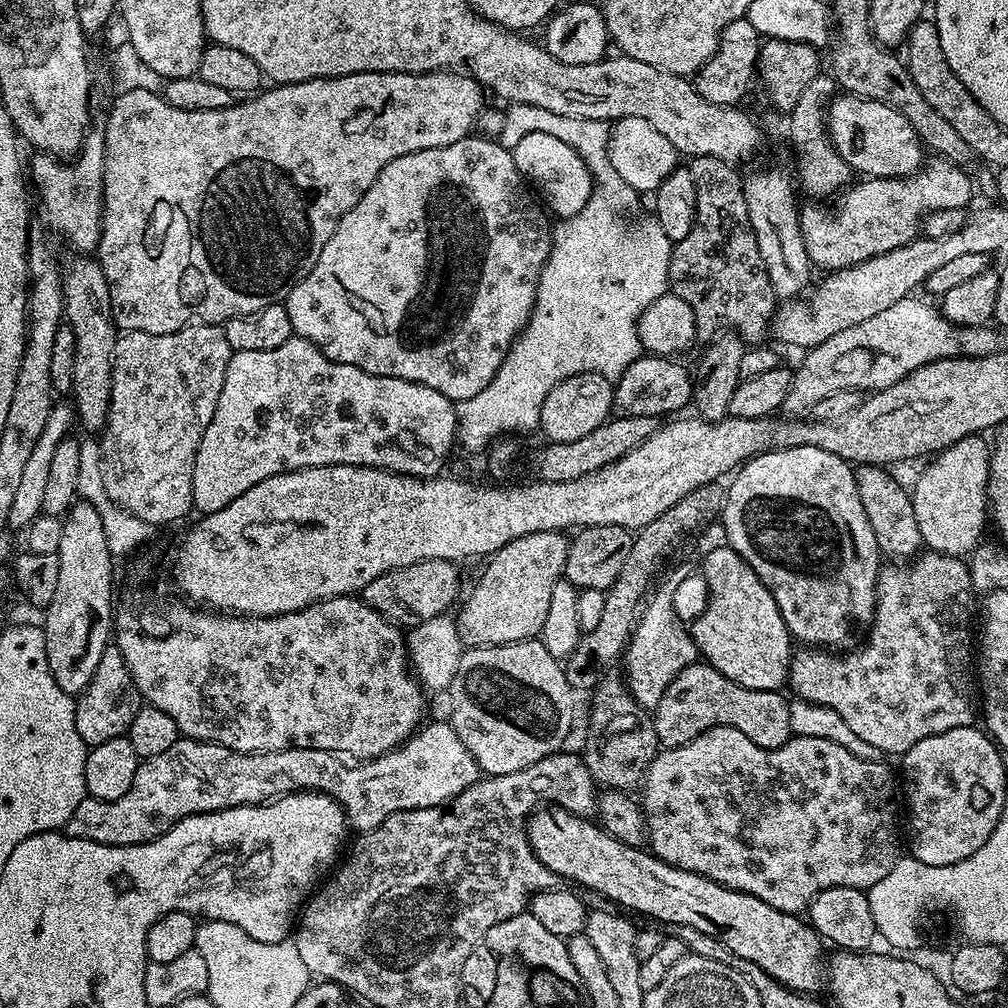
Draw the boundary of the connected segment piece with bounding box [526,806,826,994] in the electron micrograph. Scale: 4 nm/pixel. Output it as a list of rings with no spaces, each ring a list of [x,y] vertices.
[[[537,807],[528,817],[526,827],[528,841],[534,854],[556,877],[564,879],[565,876],[566,879],[573,880],[574,883],[581,884],[582,887],[589,888],[590,891],[597,892],[598,895],[605,896],[616,904],[621,904],[621,906],[616,905],[621,909],[629,908],[629,910],[624,909],[629,913],[641,912],[642,915],[649,916],[652,920],[661,920],[664,924],[702,930],[702,934],[710,934],[726,946],[730,946],[730,950],[734,950],[738,958],[746,958],[762,966],[762,970],[766,970],[770,978],[774,978],[782,986],[793,988],[796,992],[816,994],[819,993],[819,988],[825,987],[826,964],[823,959],[820,961],[822,937],[799,915],[779,912],[774,910],[774,906],[762,902],[762,898],[754,898],[745,892],[735,892],[710,878],[670,866],[643,847],[635,848],[618,842],[618,838],[611,836],[605,828],[600,827],[599,823],[575,816],[565,808]]]

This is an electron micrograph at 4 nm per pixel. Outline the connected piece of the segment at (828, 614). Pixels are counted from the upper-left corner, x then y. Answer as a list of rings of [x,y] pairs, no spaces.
[[[818,446],[774,448],[741,464],[731,480],[722,509],[727,547],[734,549],[770,590],[797,641],[825,650],[851,649],[856,627],[871,625],[875,617],[876,579],[882,567],[876,535],[862,510],[862,498],[858,498],[853,465]]]

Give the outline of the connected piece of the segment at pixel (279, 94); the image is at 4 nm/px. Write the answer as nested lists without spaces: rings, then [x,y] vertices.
[[[445,70],[443,72],[363,72],[362,74],[350,74],[349,76],[327,76],[326,78],[314,78],[306,82],[294,82],[293,84],[278,84],[269,87],[269,92],[261,91],[251,98],[244,98],[241,104],[236,104],[233,108],[200,108],[193,106],[190,110],[178,110],[170,102],[164,99],[159,91],[150,90],[130,90],[129,93],[119,93],[112,104],[112,109],[108,112],[108,121],[102,125],[104,133],[104,145],[106,154],[104,155],[104,221],[100,231],[100,245],[94,250],[100,262],[102,274],[106,274],[106,282],[110,286],[110,306],[114,310],[117,329],[124,332],[145,332],[146,334],[174,334],[183,328],[189,328],[192,324],[218,324],[223,325],[224,321],[241,316],[242,314],[254,314],[271,304],[279,304],[287,300],[290,290],[310,274],[310,270],[318,262],[318,254],[322,254],[322,246],[330,242],[330,234],[338,226],[338,222],[348,213],[352,207],[374,186],[374,178],[382,174],[382,170],[394,158],[402,158],[406,154],[414,154],[418,150],[434,150],[442,146],[450,146],[454,142],[463,140],[465,136],[473,131],[472,123],[480,116],[480,111],[484,108],[485,89],[473,76],[465,74],[460,70]]]

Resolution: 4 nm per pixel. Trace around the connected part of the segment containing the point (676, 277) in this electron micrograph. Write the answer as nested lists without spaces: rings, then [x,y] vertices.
[[[697,156],[690,167],[696,187],[694,226],[690,226],[686,238],[675,241],[668,287],[690,307],[700,308],[700,292],[708,292],[708,284],[724,284],[728,292],[736,292],[736,284],[740,284],[744,276],[752,276],[752,272],[760,276],[760,272],[766,272],[766,266],[762,254],[758,254],[758,242],[750,226],[741,173],[736,173],[733,165],[714,156]]]

